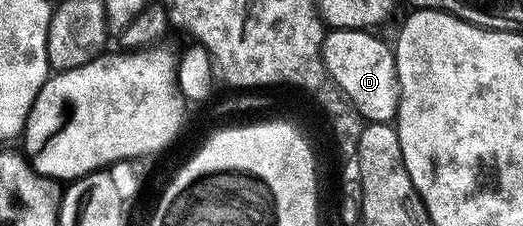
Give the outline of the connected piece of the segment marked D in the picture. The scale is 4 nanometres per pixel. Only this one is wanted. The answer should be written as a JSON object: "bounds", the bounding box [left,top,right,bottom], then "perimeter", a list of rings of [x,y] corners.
{"bounds":[323,29,399,122],"perimeter":[[[370,29],[362,30],[336,30],[323,35],[323,68],[328,79],[335,81],[335,86],[340,90],[342,97],[346,99],[358,111],[360,119],[367,122],[391,122],[399,112],[399,77],[395,71],[395,55],[392,47],[387,46],[379,39],[371,35]]]}

